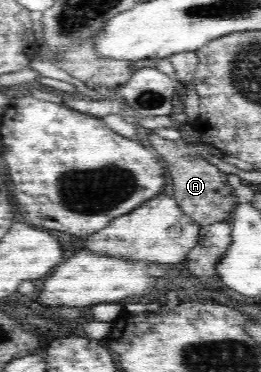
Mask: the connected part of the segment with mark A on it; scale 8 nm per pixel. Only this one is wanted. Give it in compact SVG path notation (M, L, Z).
M152 133L147 137L146 143L149 143L170 170L174 199L186 215L189 215L199 226L229 220L236 206L237 195L228 189L228 174L197 156L183 138L168 140Z

